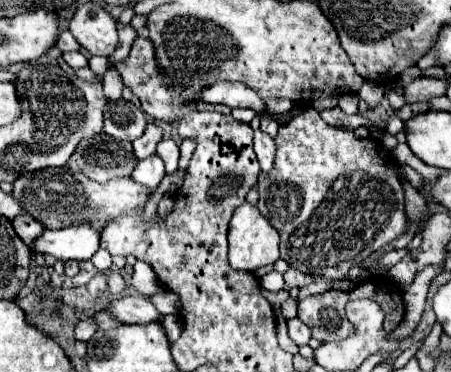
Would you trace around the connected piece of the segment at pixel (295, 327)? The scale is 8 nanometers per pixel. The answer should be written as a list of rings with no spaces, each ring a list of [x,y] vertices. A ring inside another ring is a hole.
[[[290,318],[288,320],[288,334],[298,346],[308,344],[308,340],[310,340],[310,328],[300,318]]]

